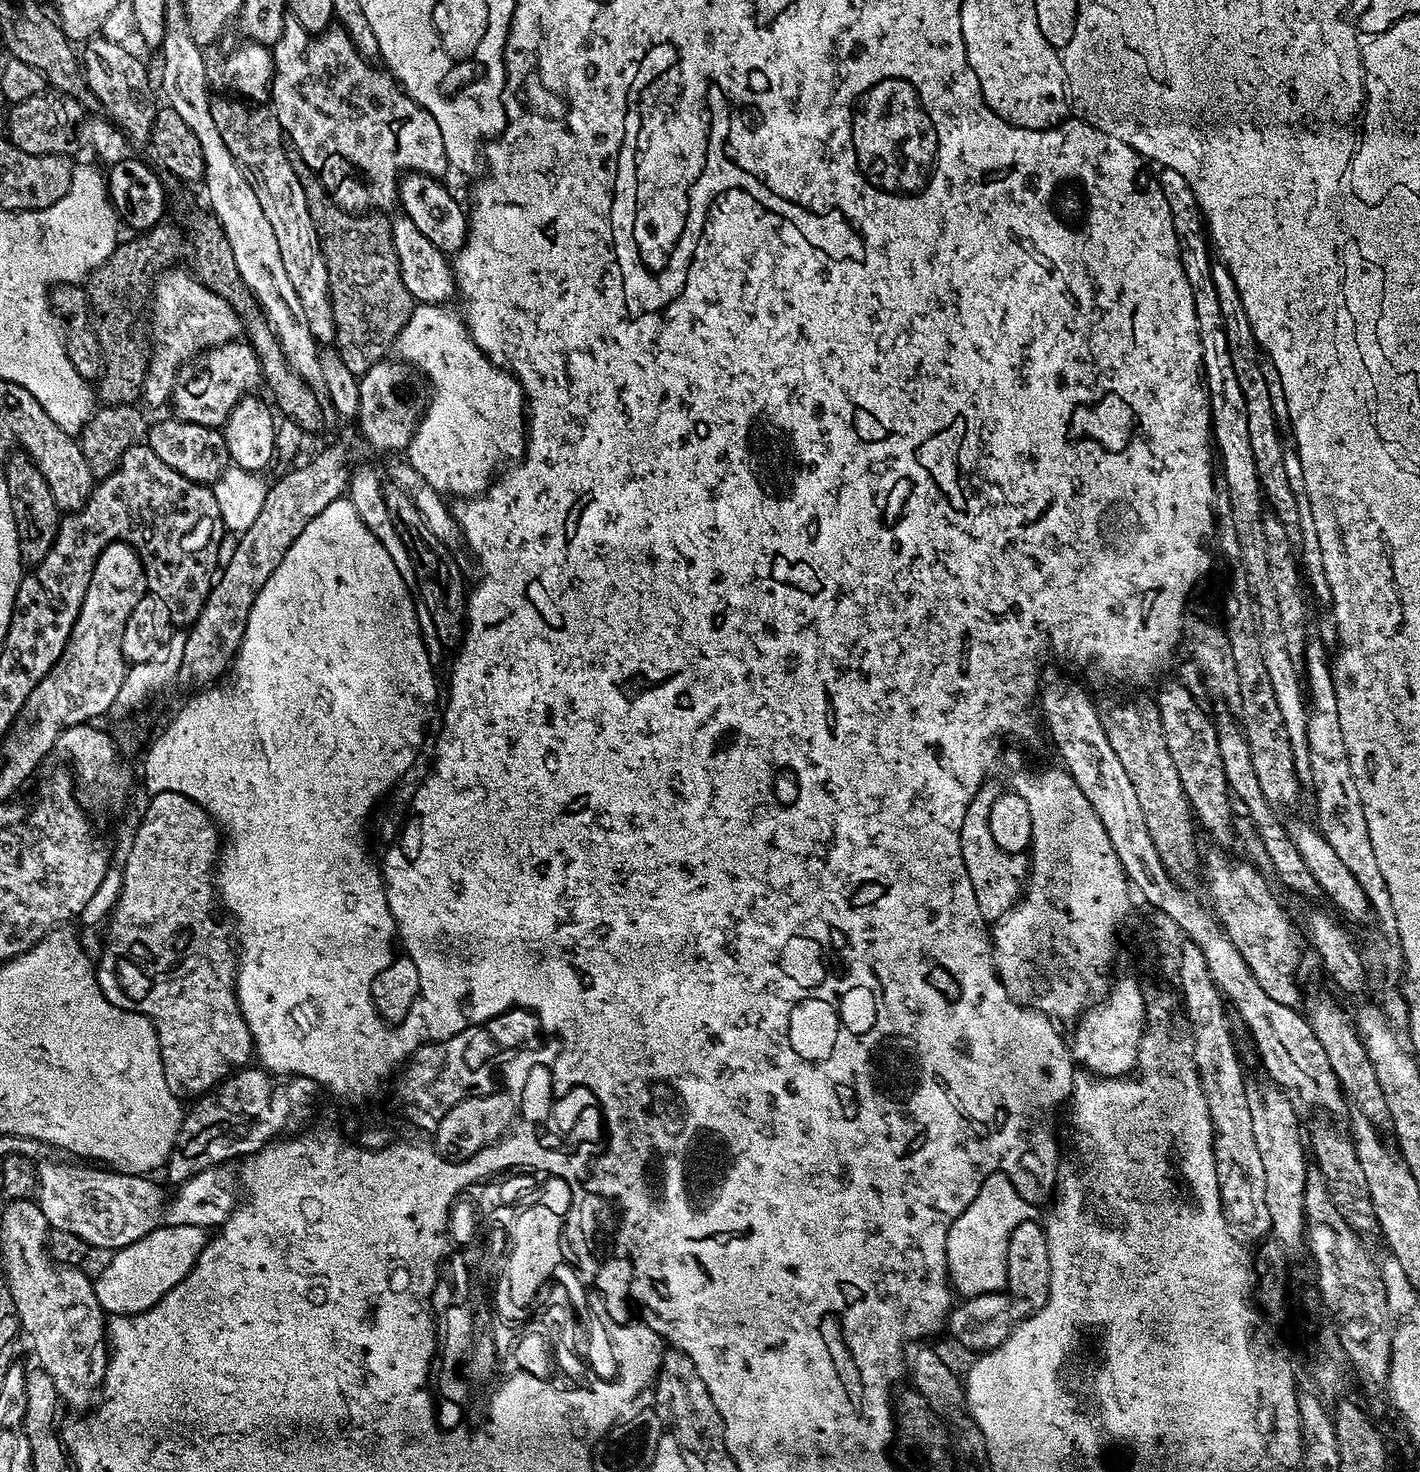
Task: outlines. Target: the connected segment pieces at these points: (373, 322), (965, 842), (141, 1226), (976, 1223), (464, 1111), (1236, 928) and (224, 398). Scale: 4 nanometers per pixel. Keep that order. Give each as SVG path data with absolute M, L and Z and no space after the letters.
M301 171L299 178L304 187L310 218L316 227L316 238L320 242L328 271L328 293L332 299L332 313L336 327L334 344L347 369L355 377L360 378L370 370L370 366L380 363L393 351L396 338L402 326L410 318L414 307L412 296L403 285L399 274L398 255L395 253L391 238L392 221L387 215L376 210L369 211L367 214L353 214L344 211L343 208L337 208L313 172Z
M993 778L985 779L978 793L968 804L963 818L959 841L966 874L974 888L974 898L978 901L979 913L986 922L1001 921L1021 899L1027 881L1028 858L1025 853L1010 853L995 842L989 826L992 804L1004 793L1004 787Z
M47 1160L36 1170L36 1203L42 1214L46 1214L49 1228L78 1234L78 1238L85 1240L93 1249L124 1248L163 1226L196 1226L216 1230L238 1207L238 1176L228 1166L207 1168L194 1174L175 1185L176 1193L168 1200L167 1194L144 1174L118 1172L104 1166L85 1166L80 1162L59 1164L56 1160Z
M991 1171L977 1185L973 1202L948 1227L946 1254L951 1287L964 1298L995 1295L1008 1285L1007 1256L1010 1238L1024 1221L1037 1219L1037 1207L1017 1192L1004 1172Z
M500 1090L463 1099L442 1116L442 1121L432 1134L434 1136L433 1147L441 1157L452 1163L469 1160L482 1149L489 1147L509 1133L512 1128L510 1126L521 1109L521 1093L516 1090L515 1092Z
M1213 850L1214 852L1206 856L1206 859L1202 864L1202 876L1208 879L1208 896L1212 899L1212 904L1210 903L1211 909L1214 911L1216 919L1219 921L1221 926L1226 930L1226 934L1230 938L1230 942L1234 942L1234 946L1238 946L1238 954L1242 954L1242 958L1246 958L1246 966L1250 966L1250 974L1254 974L1254 978L1258 978L1258 986L1262 986L1262 990L1266 990L1266 994L1270 994L1270 998L1274 998L1274 1002L1282 1002L1282 1006L1290 1006L1291 1008L1296 1008L1297 1005L1301 1003L1302 1000L1302 988L1296 985L1296 971L1300 968L1300 952L1296 947L1300 944L1300 934L1302 938L1302 932L1292 925L1292 920L1288 917L1288 912L1286 909L1280 905L1280 900L1275 896L1274 893L1268 889L1268 884L1264 881L1264 876L1255 868L1252 864L1247 864L1244 860L1231 860L1230 855L1225 854L1220 850Z
M233 342L230 344L220 344L216 348L208 348L204 352L199 352L186 363L181 364L176 369L175 376L172 377L172 394L170 403L179 419L186 422L194 422L198 426L210 426L220 428L228 423L230 410L243 396L255 393L256 387L261 387L262 377L260 375L260 360L256 357L256 351L247 342Z

